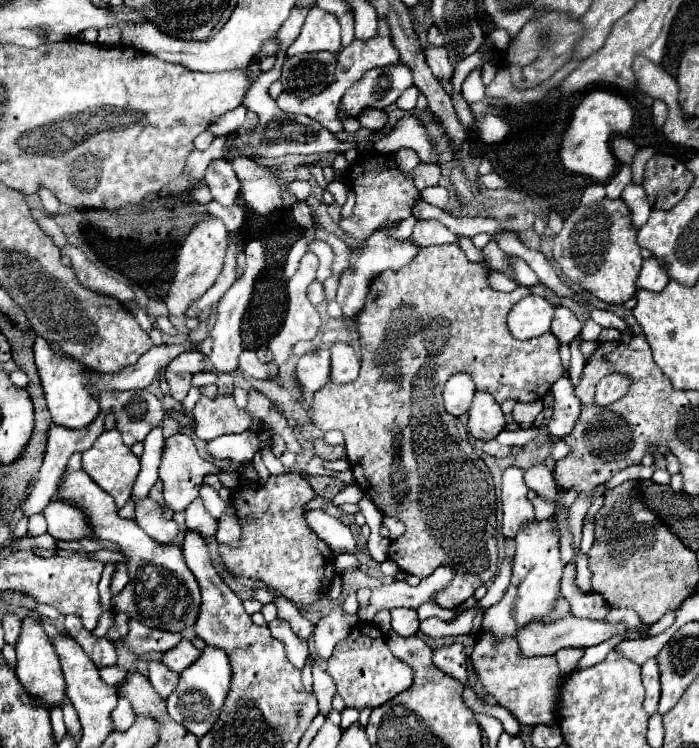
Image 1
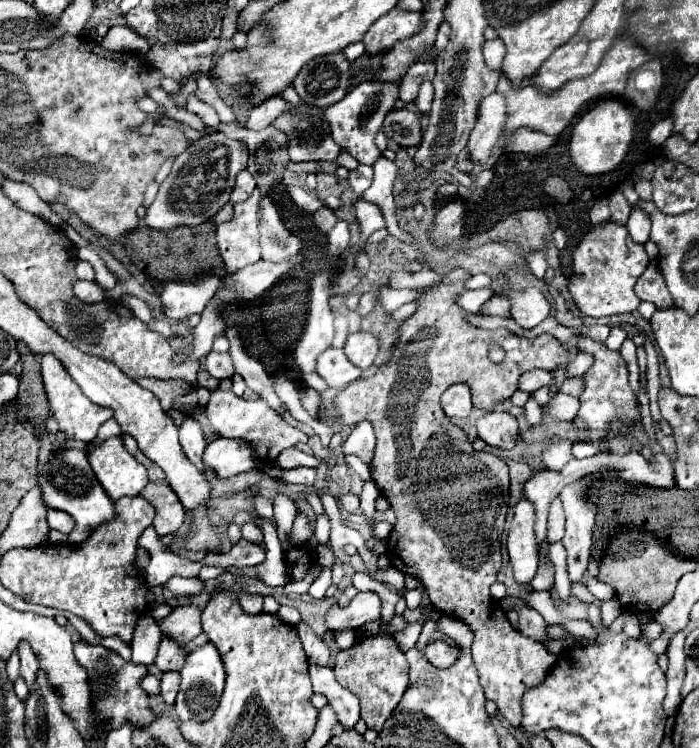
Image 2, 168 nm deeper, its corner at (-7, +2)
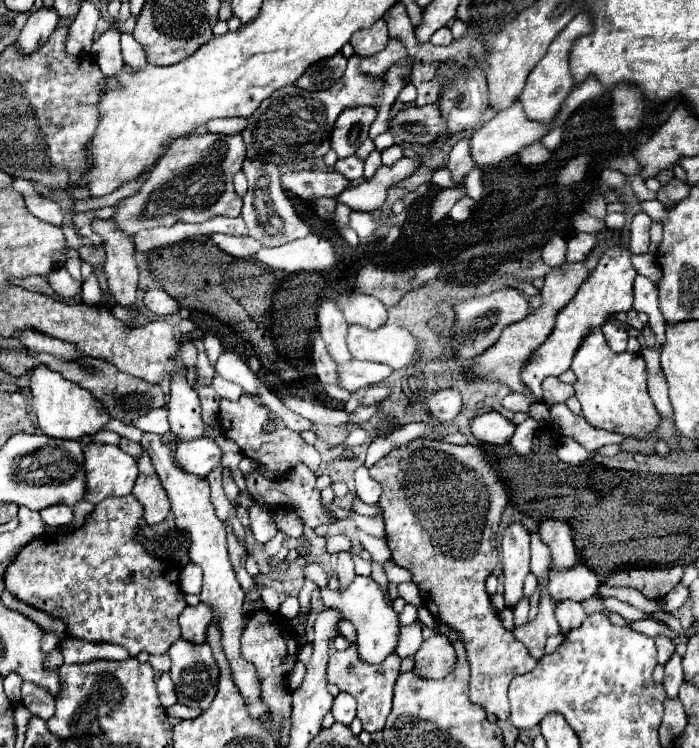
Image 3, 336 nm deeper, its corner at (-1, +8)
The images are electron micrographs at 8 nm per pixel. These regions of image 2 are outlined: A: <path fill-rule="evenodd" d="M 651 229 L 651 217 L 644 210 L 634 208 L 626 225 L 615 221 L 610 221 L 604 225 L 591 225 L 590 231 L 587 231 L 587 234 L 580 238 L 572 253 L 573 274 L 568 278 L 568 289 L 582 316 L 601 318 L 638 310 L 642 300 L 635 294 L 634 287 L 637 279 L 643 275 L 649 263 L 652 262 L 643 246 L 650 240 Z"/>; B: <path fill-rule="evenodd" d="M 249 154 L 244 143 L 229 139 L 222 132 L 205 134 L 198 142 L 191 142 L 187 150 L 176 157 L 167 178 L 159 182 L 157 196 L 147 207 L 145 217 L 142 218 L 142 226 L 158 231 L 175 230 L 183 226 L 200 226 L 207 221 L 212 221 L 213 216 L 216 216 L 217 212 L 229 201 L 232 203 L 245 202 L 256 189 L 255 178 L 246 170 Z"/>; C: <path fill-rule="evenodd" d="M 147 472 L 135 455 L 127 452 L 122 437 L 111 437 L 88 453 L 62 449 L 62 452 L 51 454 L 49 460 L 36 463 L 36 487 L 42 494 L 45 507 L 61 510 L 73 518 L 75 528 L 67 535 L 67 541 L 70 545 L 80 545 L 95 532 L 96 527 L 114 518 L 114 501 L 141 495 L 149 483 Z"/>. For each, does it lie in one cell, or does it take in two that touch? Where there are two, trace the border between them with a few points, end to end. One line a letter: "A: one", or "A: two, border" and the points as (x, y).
A: two, border (626, 225), (625, 227), (630, 237), (642, 245)
B: two, border (245, 170), (243, 169), (236, 176), (234, 186), (230, 192), (230, 200)
C: two, border (88, 453), (88, 464), (96, 480), (113, 501)

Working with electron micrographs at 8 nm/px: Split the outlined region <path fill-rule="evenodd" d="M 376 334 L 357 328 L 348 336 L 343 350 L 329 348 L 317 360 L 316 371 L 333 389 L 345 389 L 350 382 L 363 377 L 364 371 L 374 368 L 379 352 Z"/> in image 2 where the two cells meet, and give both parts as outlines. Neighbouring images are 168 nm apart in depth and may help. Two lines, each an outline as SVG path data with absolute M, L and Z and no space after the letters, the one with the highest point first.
M357 328L355 332L348 336L348 343L343 350L347 359L358 366L362 371L374 368L375 358L379 352L379 339L376 334L363 332Z
M342 349L325 350L316 363L317 374L333 389L345 389L350 382L363 377L364 371L352 364Z

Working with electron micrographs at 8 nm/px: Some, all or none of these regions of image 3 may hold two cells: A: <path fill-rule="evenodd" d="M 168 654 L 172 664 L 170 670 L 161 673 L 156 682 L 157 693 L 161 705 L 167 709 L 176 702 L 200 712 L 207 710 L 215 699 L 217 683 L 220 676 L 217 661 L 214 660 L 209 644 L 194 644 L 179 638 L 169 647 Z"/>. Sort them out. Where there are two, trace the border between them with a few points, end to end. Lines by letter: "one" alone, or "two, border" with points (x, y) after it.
A: two, border (168, 670), (173, 686), (178, 701)

